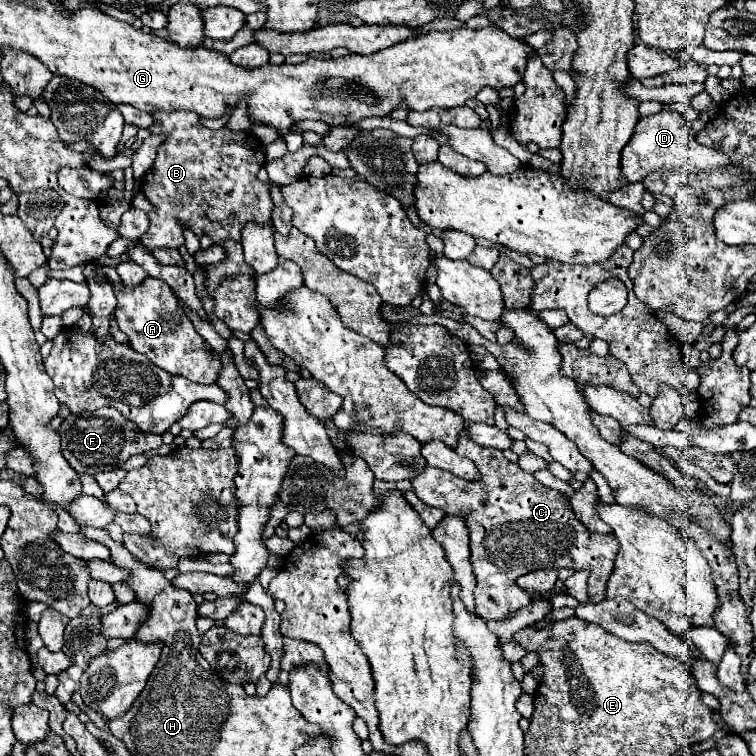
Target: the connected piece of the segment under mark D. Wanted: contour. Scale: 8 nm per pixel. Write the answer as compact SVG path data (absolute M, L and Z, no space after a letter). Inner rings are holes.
M662 110L652 116L640 118L630 142L622 150L622 174L626 180L638 182L644 180L646 174L654 170L686 170L686 172L704 172L712 168L720 168L730 164L728 156L716 152L714 148L706 148L696 142L694 130L682 120L678 112Z

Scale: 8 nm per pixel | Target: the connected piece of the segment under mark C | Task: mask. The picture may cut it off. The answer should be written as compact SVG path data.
M464 432L464 436L460 436L460 452L480 468L482 478L478 482L466 482L454 478L450 472L426 466L424 472L412 480L412 490L428 506L438 506L446 514L466 516L472 552L470 562L476 574L474 612L484 620L496 622L514 618L518 610L530 604L528 594L516 580L522 574L544 568L590 570L588 596L590 602L600 602L616 562L618 540L614 536L590 534L576 520L570 504L564 504L558 490L540 484L518 464L506 460L500 450L474 444Z

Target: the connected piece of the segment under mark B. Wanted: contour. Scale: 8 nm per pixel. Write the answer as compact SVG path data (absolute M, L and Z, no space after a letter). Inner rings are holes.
M170 112L170 114L154 114L158 124L150 128L152 134L164 132L166 142L158 148L156 162L152 170L146 172L142 178L142 192L144 196L156 206L156 212L150 212L150 226L148 232L140 238L140 242L152 250L152 248L180 248L182 242L182 230L184 226L190 226L196 236L210 234L216 244L220 244L226 238L240 240L240 230L246 222L270 222L272 214L272 198L270 188L276 186L272 182L260 182L258 170L266 164L266 154L262 146L256 146L256 138L252 134L232 134L230 130L208 130L202 128L196 118L188 118L192 112ZM174 114L184 114L176 126L174 126Z

